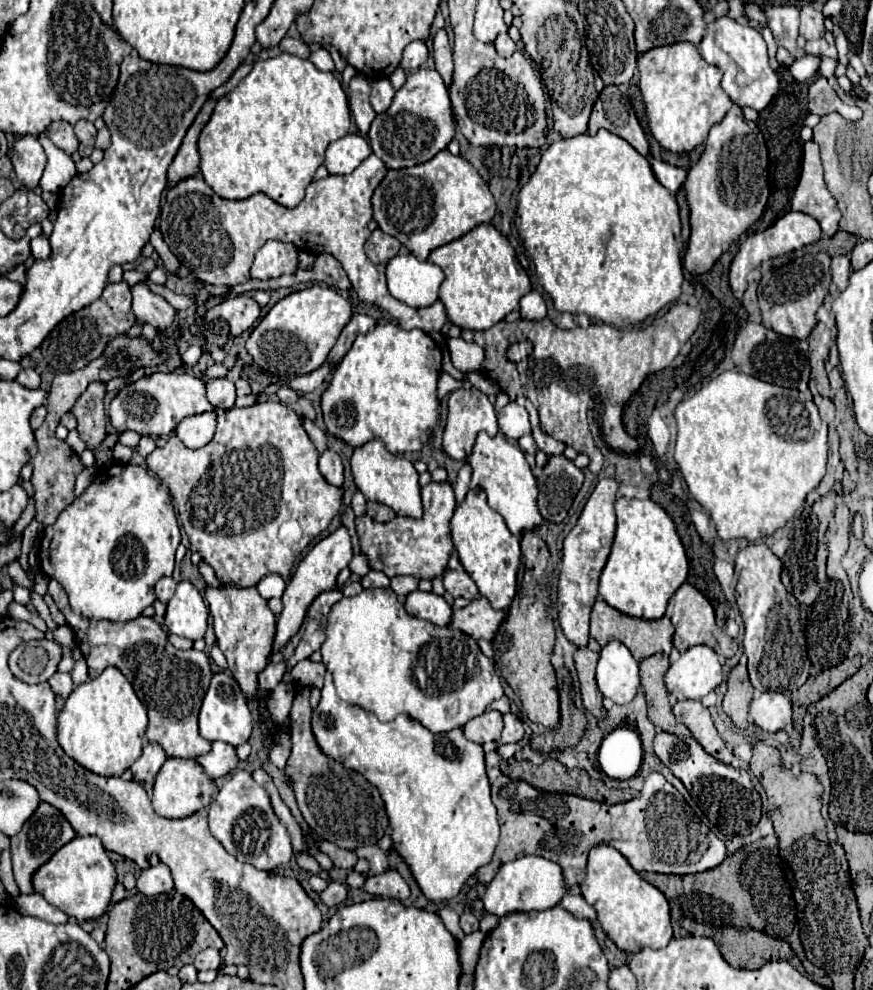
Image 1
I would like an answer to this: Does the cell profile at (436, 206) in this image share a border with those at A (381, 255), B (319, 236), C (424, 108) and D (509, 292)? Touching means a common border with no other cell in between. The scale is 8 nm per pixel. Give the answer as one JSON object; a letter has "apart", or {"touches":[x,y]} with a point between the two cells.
{"A":{"touches":[390,235]},"B":{"touches":[373,193]},"C":{"touches":[418,163]},"D":{"touches":[458,238]}}

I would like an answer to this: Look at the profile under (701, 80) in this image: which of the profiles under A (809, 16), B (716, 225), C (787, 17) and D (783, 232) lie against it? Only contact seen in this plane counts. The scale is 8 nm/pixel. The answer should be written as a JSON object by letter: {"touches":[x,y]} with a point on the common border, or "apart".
{"A":"apart","B":{"touches":[722,118]},"C":"apart","D":"apart"}

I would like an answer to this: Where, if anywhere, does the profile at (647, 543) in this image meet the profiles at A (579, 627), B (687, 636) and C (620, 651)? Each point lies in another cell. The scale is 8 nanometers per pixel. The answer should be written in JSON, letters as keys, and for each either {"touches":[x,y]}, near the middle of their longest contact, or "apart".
{"A":{"touches":[611,547]},"B":{"touches":[679,587]},"C":"apart"}

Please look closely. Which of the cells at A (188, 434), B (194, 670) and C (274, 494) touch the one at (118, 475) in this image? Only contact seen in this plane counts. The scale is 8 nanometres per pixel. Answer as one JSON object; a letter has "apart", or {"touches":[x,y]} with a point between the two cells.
{"A":"apart","B":{"touches":[87,618]},"C":{"touches":[171,497]}}

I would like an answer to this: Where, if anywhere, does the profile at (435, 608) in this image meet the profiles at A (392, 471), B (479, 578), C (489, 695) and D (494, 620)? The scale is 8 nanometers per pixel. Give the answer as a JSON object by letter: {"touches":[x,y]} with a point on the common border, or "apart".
{"A":"apart","B":"apart","C":{"touches":[421,617]},"D":{"touches":[451,617]}}

